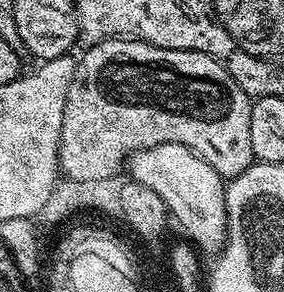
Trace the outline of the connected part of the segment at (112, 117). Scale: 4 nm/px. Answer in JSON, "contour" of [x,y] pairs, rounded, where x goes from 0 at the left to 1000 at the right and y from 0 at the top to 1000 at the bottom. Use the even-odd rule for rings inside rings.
{"contour":[[[377,130],[306,161],[296,188],[278,188],[261,274],[246,274],[246,315],[232,315],[232,370],[218,384],[218,466],[211,469],[211,596],[239,606],[254,630],[317,630],[349,610],[394,610],[489,514],[525,514],[556,493],[641,493],[669,507],[711,548],[725,548],[792,616],[835,610],[856,582],[887,565],[894,545],[880,507],[880,384],[891,339],[803,253],[803,240],[736,185],[680,171],[588,171],[532,158],[511,144],[472,144],[458,130]]]}

